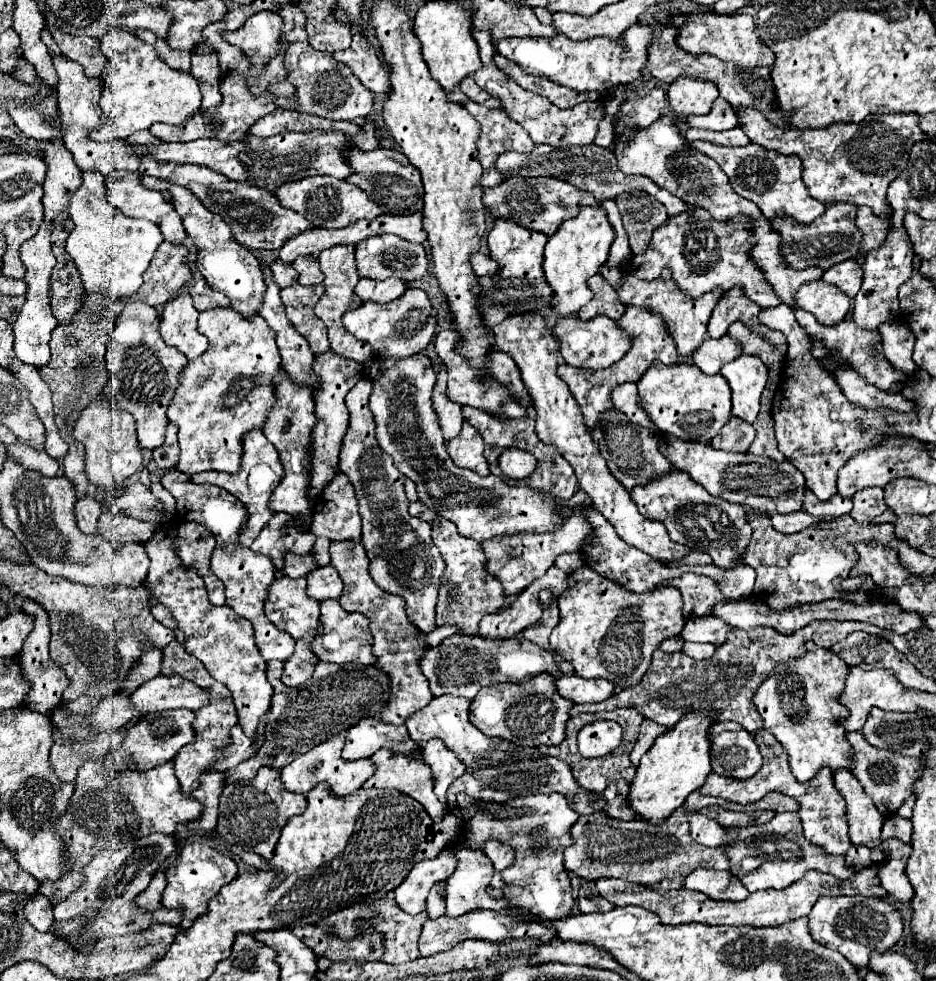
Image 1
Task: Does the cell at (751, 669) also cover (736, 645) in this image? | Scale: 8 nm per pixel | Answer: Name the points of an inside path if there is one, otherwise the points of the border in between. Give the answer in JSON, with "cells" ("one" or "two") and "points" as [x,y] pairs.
{"cells":"one","points":[[743,659]]}

